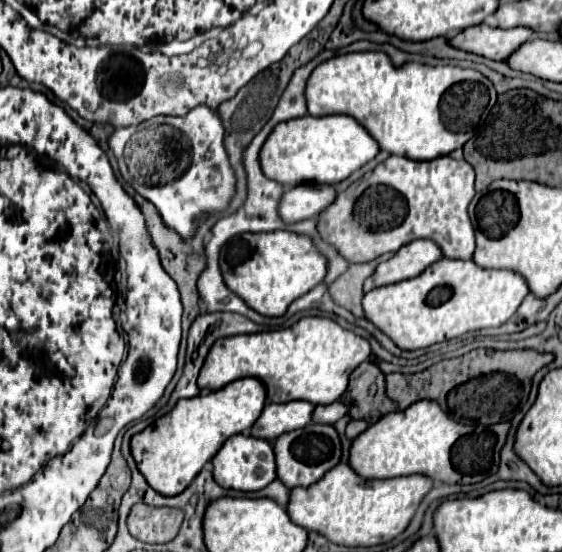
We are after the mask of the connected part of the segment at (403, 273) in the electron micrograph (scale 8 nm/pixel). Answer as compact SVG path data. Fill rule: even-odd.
M417 239L409 245L403 245L389 261L379 263L375 273L365 281L363 289L375 289L391 283L399 283L403 279L413 279L423 273L431 263L441 259L439 247L429 239Z

